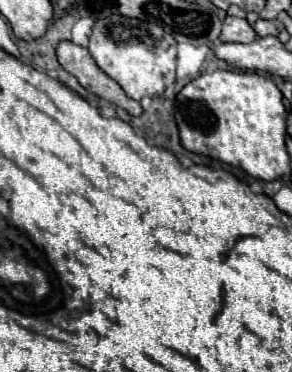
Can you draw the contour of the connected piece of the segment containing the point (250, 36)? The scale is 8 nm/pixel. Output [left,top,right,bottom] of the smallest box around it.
[219,16,257,42]

